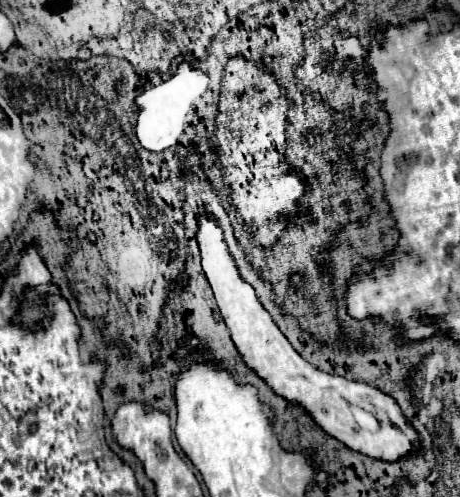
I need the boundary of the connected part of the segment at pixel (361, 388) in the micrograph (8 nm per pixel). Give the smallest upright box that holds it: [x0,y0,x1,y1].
[195,210,421,462]

